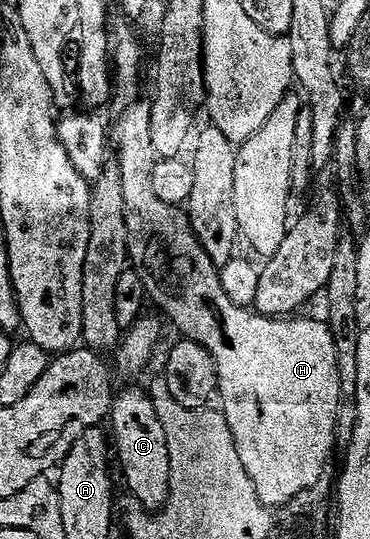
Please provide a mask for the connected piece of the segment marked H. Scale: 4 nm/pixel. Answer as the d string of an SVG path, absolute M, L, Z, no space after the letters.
M114 25L111 30L111 74L115 79L115 102L117 98L117 146L121 149L116 161L121 168L123 176L123 202L125 204L125 215L127 216L127 232L129 233L129 260L132 269L136 270L137 275L143 280L145 293L150 299L153 298L161 305L160 313L166 319L170 318L179 329L182 330L184 337L191 342L197 342L203 348L207 348L213 359L217 361L217 388L219 391L220 409L225 415L227 424L231 428L231 436L235 436L235 448L239 448L239 460L243 460L243 468L247 468L247 476L251 476L251 484L255 484L255 492L259 492L259 500L263 500L265 506L280 508L288 506L289 501L299 492L307 492L307 488L315 488L321 478L326 477L329 466L329 457L337 446L337 418L343 413L341 409L341 381L339 380L339 360L337 359L337 349L333 333L329 330L328 321L321 320L316 322L313 318L301 318L305 316L286 316L283 318L268 318L266 314L258 314L256 309L247 306L237 306L223 292L221 275L219 268L207 256L207 252L199 244L197 237L193 235L193 225L189 223L188 213L182 207L172 206L155 194L155 184L153 183L153 169L157 167L159 155L153 141L151 140L151 112L152 105L148 101L141 99L141 46L137 43L137 38L133 35L132 25Z

